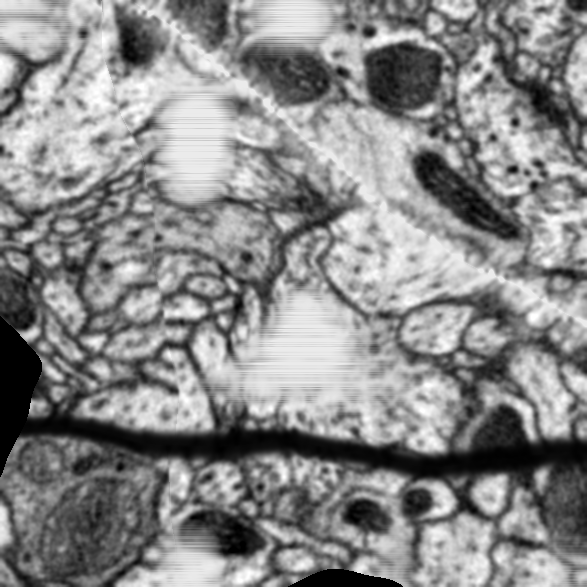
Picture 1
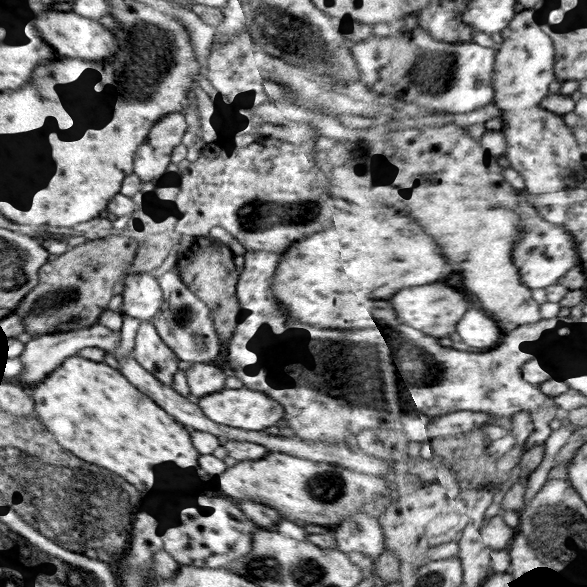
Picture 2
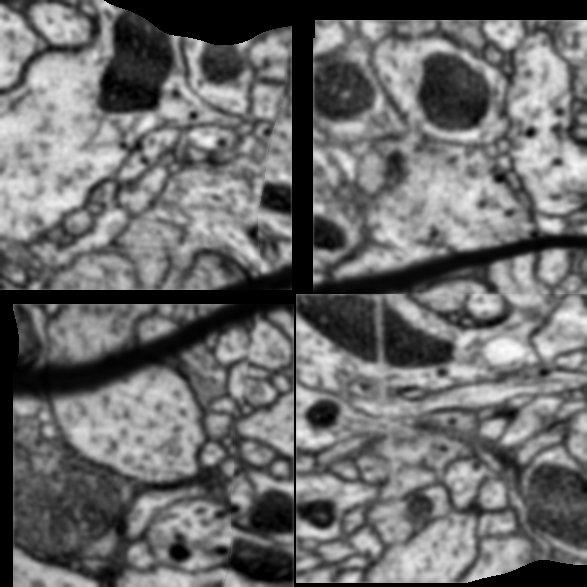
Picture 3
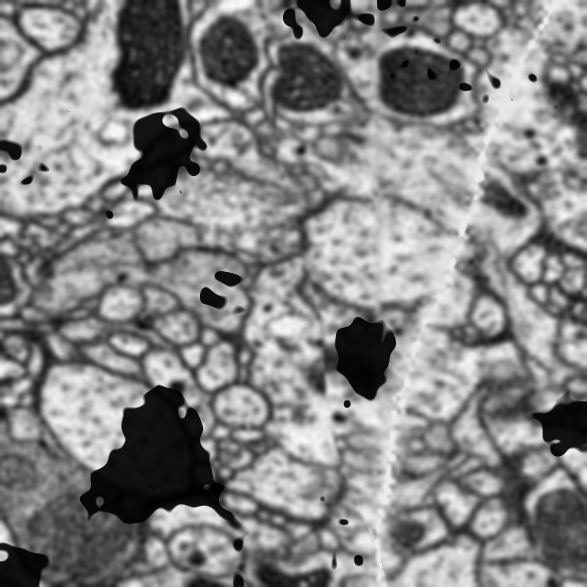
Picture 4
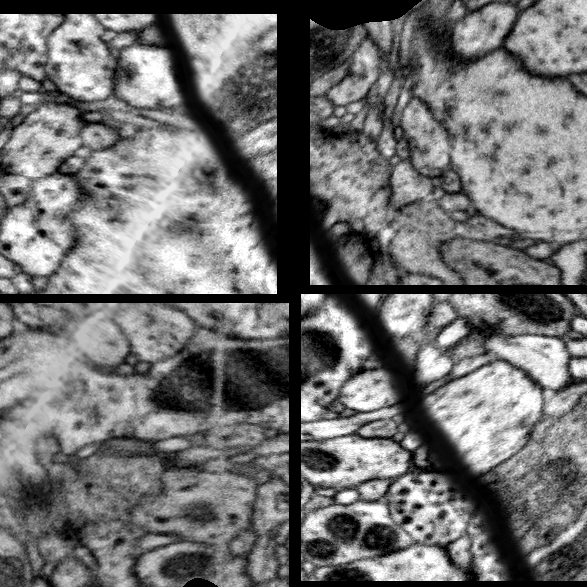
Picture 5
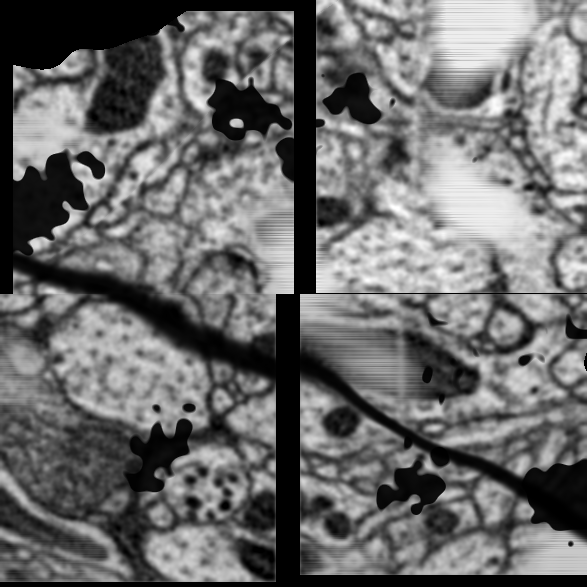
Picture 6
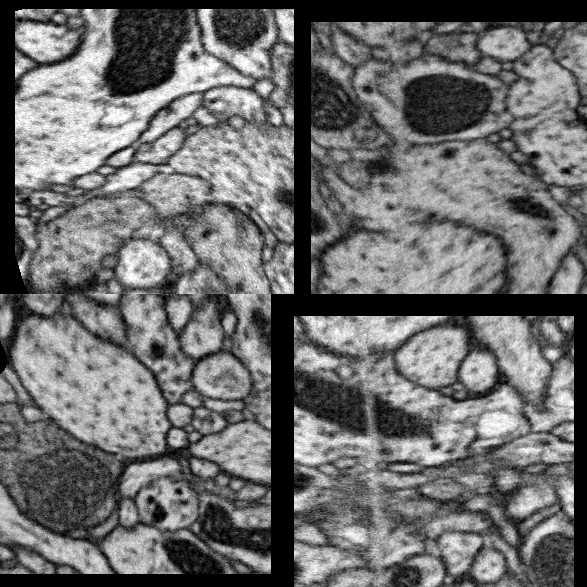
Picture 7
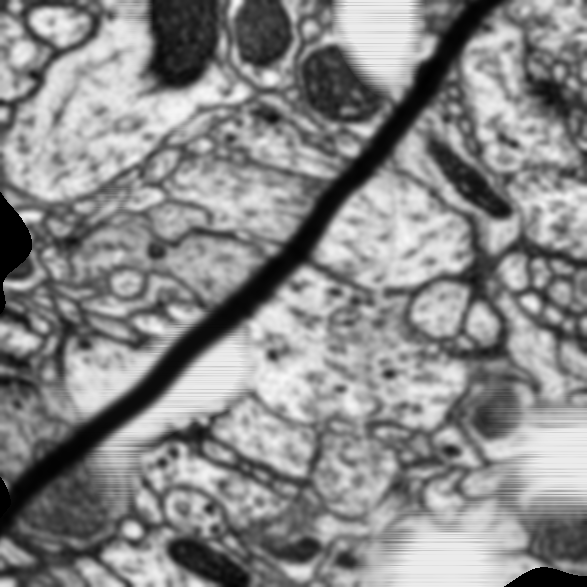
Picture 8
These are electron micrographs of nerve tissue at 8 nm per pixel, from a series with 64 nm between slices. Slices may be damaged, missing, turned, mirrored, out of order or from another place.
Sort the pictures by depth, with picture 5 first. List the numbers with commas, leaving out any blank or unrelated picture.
5, 2, 6, 3, 7, 4, 8, 1

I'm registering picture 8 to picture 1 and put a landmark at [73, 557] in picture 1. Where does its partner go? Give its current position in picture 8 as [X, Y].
[55, 515]

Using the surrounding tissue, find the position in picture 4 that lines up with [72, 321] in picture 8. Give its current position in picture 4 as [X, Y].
[53, 347]

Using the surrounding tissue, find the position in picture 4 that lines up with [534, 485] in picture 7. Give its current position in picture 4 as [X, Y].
[538, 441]

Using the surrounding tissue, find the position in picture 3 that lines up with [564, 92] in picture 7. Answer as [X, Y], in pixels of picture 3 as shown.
[559, 91]

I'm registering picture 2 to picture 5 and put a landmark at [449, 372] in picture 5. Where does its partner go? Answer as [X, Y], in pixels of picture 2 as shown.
[110, 360]

